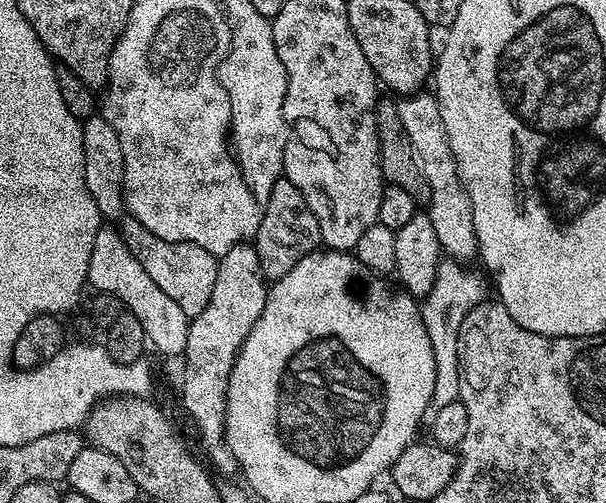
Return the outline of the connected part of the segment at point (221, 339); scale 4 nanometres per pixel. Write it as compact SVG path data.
M242 242L218 258L212 300L208 300L208 308L204 308L204 312L190 320L188 328L188 348L184 355L186 371L182 374L182 406L191 424L198 429L198 438L210 457L209 465L222 474L239 473L238 462L226 443L228 380L248 332L252 332L256 320L260 320L260 312L264 312L267 293L268 280L260 268L260 256L254 245Z

